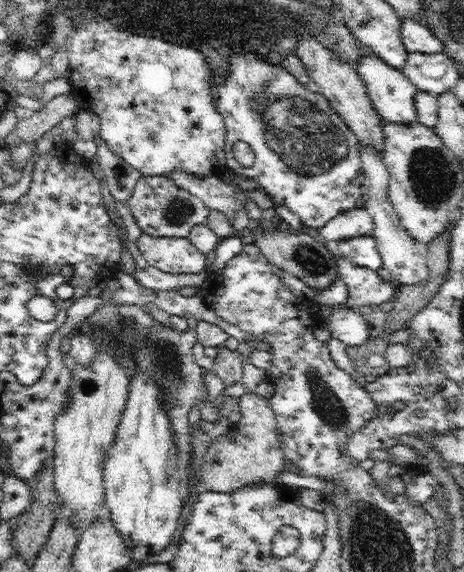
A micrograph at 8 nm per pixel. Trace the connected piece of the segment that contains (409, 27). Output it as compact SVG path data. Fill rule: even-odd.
M401 19L401 39L407 48L407 53L439 53L443 52L443 43L427 25L419 24L417 20Z

